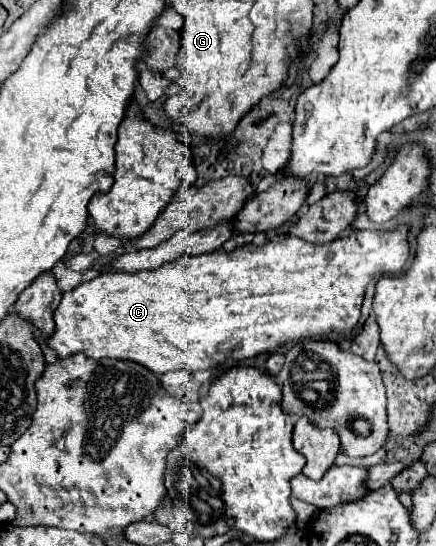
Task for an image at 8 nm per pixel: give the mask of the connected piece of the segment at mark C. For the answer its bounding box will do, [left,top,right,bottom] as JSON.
[48,225,410,373]

